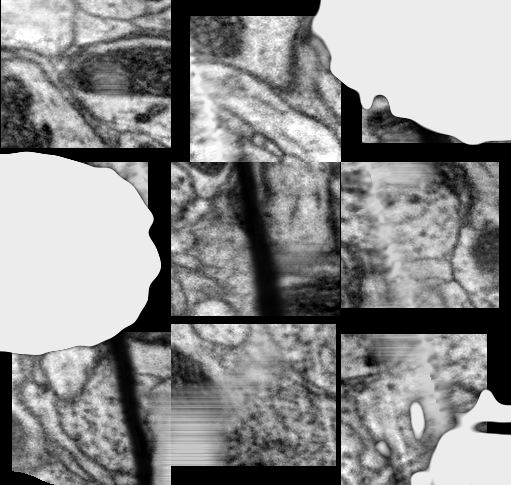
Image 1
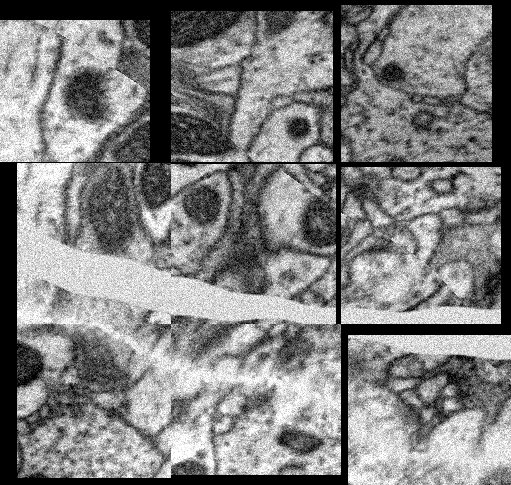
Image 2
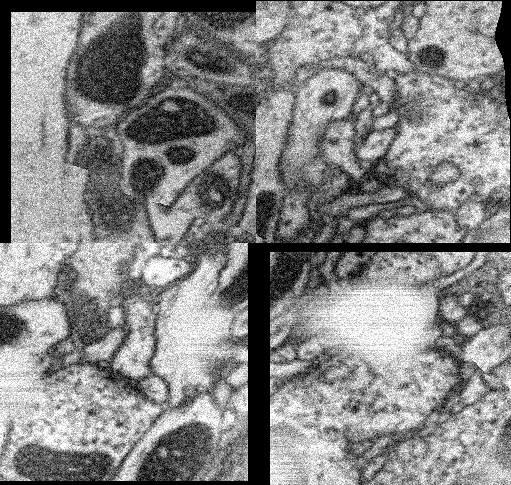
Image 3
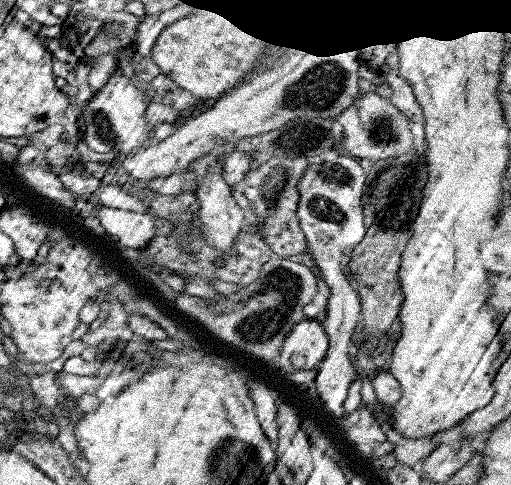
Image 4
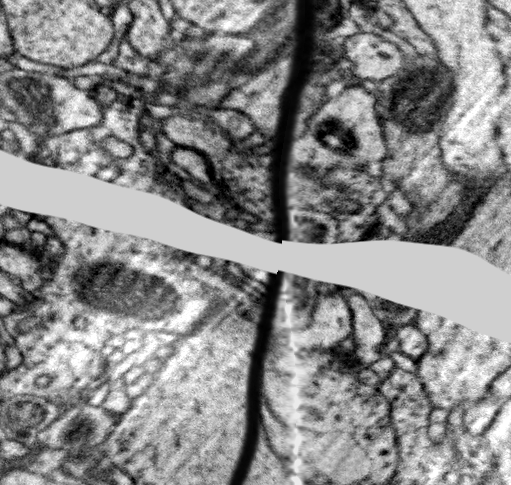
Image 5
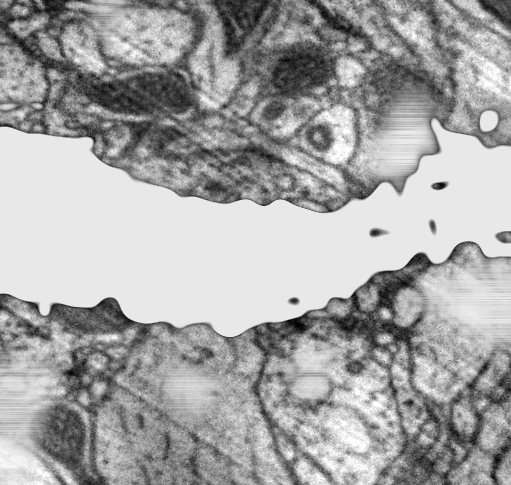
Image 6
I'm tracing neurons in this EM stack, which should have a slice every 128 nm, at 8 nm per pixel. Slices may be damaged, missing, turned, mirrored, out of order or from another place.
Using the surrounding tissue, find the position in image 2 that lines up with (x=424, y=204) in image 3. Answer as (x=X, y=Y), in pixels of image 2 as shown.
(x=387, y=217)

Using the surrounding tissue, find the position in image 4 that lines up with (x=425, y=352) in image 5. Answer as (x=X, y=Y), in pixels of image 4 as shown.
(x=396, y=396)

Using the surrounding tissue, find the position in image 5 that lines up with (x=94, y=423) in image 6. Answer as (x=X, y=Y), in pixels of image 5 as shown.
(x=122, y=417)

